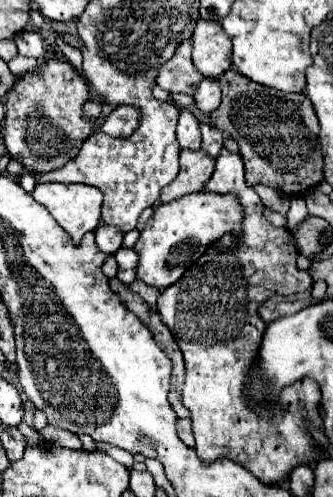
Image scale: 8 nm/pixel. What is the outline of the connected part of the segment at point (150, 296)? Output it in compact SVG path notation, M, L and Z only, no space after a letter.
M140 280L132 282L128 288L130 288L132 292L136 292L140 298L144 298L152 310L156 310L156 298L158 298L158 294L160 294L158 290L154 290L152 286L148 286L148 284L140 282Z

